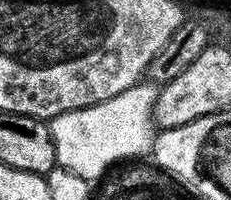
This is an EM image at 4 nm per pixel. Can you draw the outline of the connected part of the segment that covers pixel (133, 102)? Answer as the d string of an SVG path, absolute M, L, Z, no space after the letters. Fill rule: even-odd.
M136 84L104 103L53 118L49 126L58 165L68 171L76 171L76 175L94 183L111 167L138 159L146 148L147 152L156 136L154 101L158 98L159 86L146 84Z

